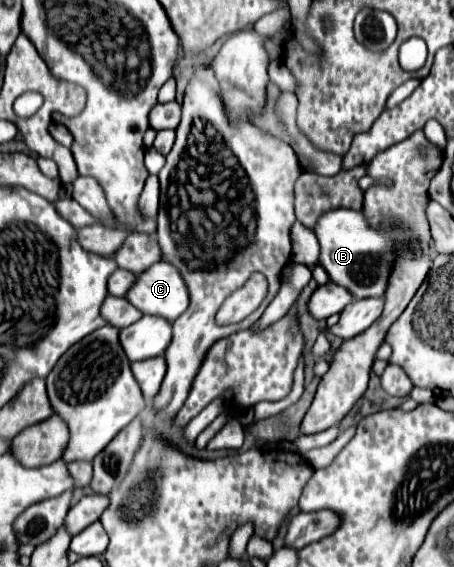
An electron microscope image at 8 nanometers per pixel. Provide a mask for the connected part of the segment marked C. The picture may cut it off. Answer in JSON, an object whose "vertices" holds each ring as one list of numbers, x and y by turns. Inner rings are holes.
{"vertices":[[168,262,152,264,148,272,142,272,124,298,140,308,140,312,164,316,168,322,174,322,190,302,180,272,174,266,168,266]]}

